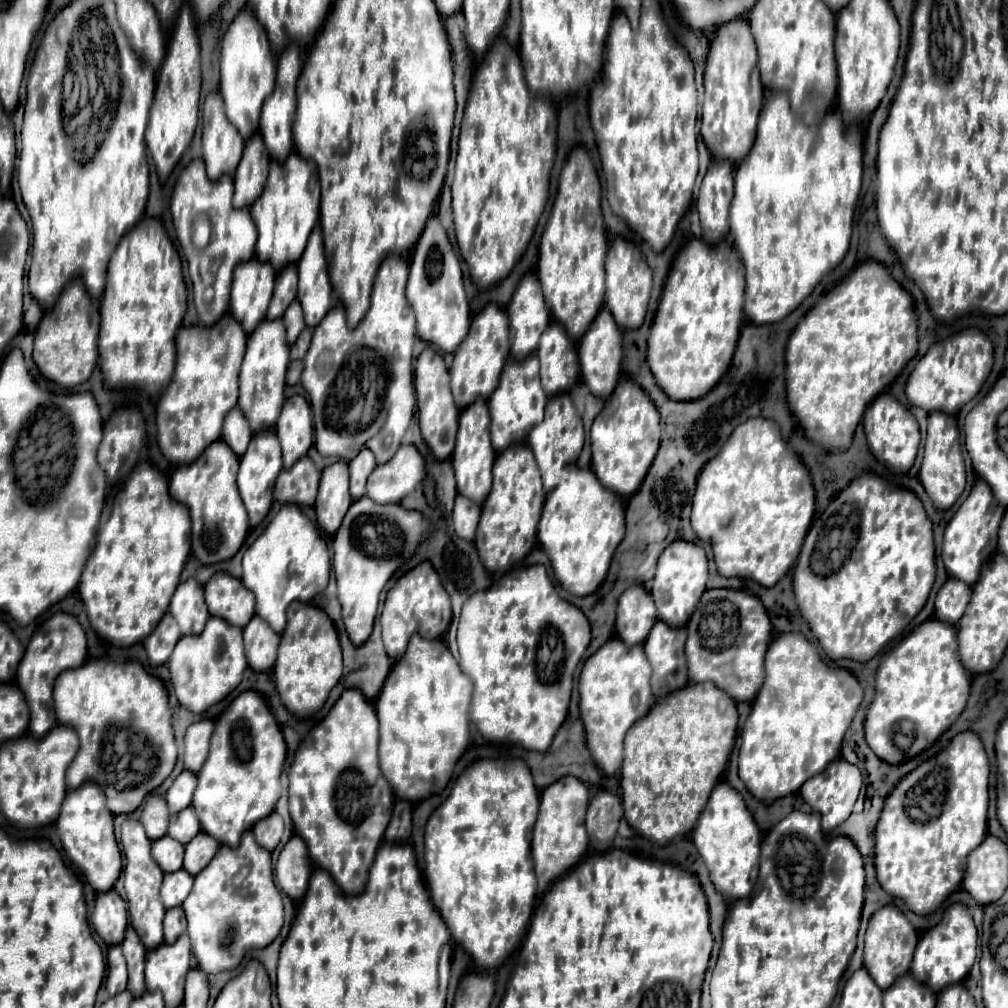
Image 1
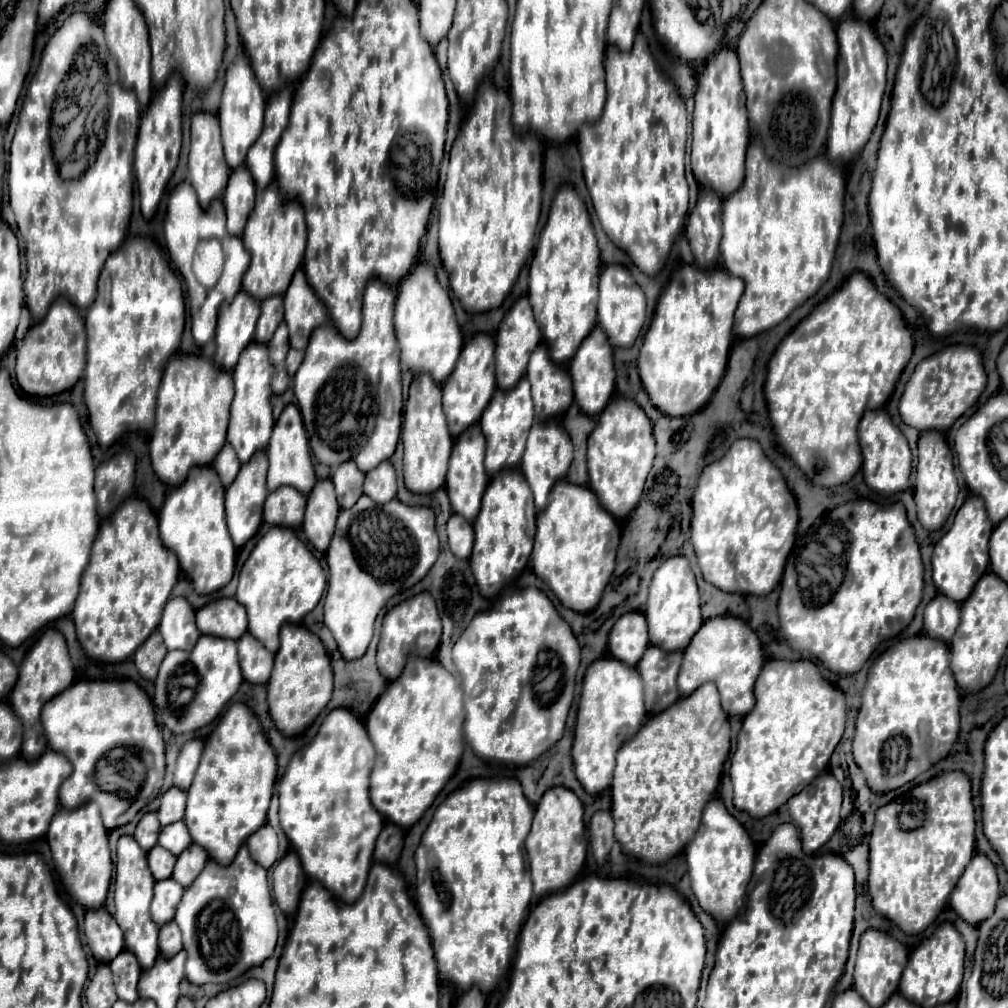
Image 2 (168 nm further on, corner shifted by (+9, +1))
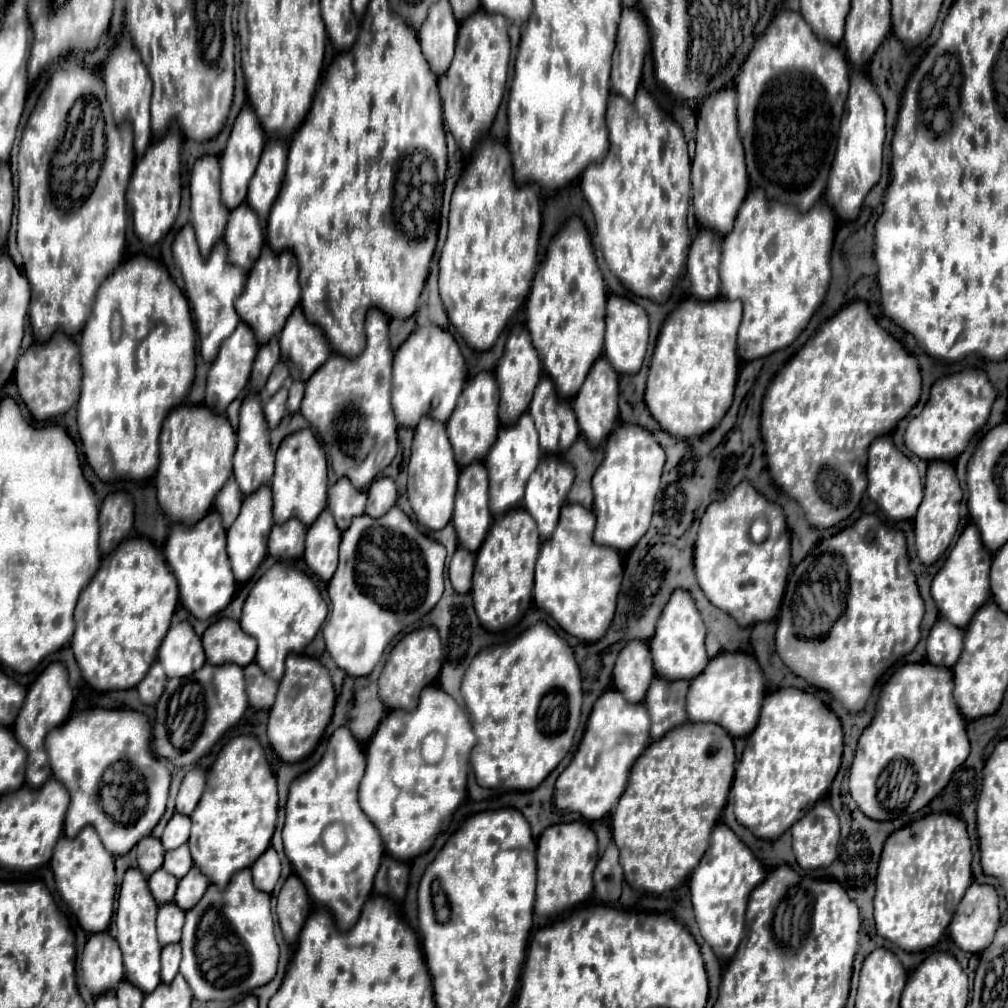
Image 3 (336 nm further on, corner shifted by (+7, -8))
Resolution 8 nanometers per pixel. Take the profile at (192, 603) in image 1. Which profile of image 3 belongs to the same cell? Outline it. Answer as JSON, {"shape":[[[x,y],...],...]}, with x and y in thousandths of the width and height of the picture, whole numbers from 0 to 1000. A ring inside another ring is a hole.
{"shape":[[[187,616],[171,618],[163,638],[159,640],[157,654],[163,660],[167,672],[187,672],[204,658],[204,650],[198,632],[192,628]]]}

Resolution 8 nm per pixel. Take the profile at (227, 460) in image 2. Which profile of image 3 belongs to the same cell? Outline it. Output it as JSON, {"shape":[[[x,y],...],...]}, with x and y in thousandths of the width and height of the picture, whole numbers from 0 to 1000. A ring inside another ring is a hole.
{"shape":[[[228,473],[226,479],[218,485],[218,489],[216,489],[216,493],[214,493],[214,499],[212,499],[212,503],[214,503],[214,505],[218,507],[218,511],[220,511],[220,519],[222,519],[224,525],[226,525],[226,523],[230,521],[230,517],[234,515],[240,497],[242,497],[242,489],[238,487],[234,475]]]}

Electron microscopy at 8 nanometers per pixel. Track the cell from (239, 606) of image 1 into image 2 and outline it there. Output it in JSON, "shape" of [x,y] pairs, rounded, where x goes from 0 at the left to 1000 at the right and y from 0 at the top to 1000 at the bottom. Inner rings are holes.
{"shape":[[[218,593],[194,607],[198,629],[212,629],[218,633],[236,635],[246,627],[244,605],[232,593]]]}

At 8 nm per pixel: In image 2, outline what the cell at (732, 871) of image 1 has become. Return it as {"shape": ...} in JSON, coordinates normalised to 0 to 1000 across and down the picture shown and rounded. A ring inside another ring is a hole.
{"shape":[[[714,792],[704,794],[688,833],[681,839],[681,855],[683,855],[687,885],[692,897],[714,919],[724,917],[728,907],[732,907],[732,903],[738,899],[740,879],[748,863],[748,853],[750,853],[750,839],[746,837],[738,819],[726,808],[722,808]]]}

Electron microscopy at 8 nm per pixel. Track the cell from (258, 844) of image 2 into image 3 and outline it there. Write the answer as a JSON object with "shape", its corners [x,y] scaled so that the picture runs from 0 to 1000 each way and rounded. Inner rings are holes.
{"shape":[[[266,840],[262,844],[262,848],[258,848],[258,852],[254,852],[254,856],[250,858],[250,870],[252,870],[252,878],[258,884],[270,886],[276,870],[278,870],[278,852],[272,840]]]}

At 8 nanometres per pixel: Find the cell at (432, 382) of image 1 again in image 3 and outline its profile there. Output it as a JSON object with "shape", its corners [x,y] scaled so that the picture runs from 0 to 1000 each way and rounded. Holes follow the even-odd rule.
{"shape":[[[421,412],[411,426],[407,457],[405,457],[405,497],[415,517],[421,523],[438,525],[446,519],[454,469],[456,463],[448,451],[448,441],[444,439],[440,420],[433,418],[429,412]]]}

